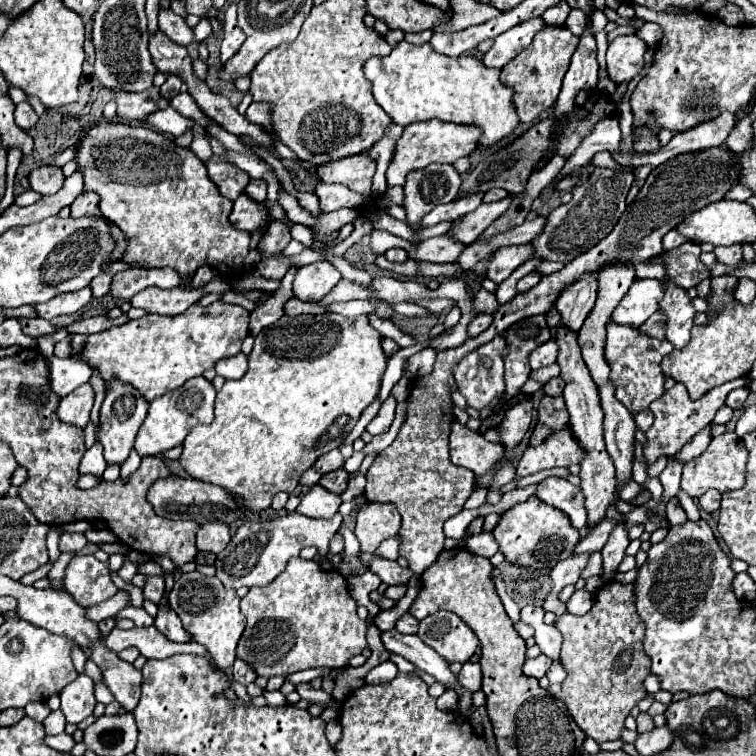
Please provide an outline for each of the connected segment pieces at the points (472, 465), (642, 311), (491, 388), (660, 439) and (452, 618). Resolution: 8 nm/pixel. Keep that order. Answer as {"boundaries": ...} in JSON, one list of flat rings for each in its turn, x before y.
{"boundaries":[[[453,421,449,447,451,447,451,463,471,469,477,477,495,469,497,461,503,457,503,445,485,441,481,433,463,427,459,421]],[[635,279,629,287,629,293,613,311,611,321,619,325,639,327,657,311,657,299,661,299,661,281]],[[493,337,489,343,477,347,465,355,455,367,453,377,473,409,483,409,493,397,505,391,503,381,503,359,497,349,505,345,503,337]],[[739,377,739,379,727,381,727,383,711,389,709,393,705,393,705,397,701,397,699,401,691,401,689,395,687,395,687,389,681,383,675,383,669,391,665,391,657,401,651,403,651,413,653,413,655,421,645,431,645,435,647,435,647,441,643,443,645,461,651,465,661,455,665,455,665,457,675,455,691,437,695,437,701,429,705,429,709,423,713,423,713,417,715,417,717,409,721,409,725,405,727,393,737,389,737,387,745,387,745,383,747,383,747,377]],[[451,611,421,619,417,635,447,663,467,663,479,645,477,635]]]}

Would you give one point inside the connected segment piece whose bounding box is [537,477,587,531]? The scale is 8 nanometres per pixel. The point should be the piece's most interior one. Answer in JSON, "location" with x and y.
{"location":[557,492]}

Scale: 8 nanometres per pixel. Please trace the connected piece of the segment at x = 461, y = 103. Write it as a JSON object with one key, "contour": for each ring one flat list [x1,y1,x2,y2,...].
{"contour":[[401,41,389,57,373,57,365,63,365,75,373,81,373,95,381,109,397,125,409,125,413,121,439,119,459,125,475,125,483,131,479,147,493,147,503,137,509,137,519,117,513,105,513,89,499,81,497,69,485,69,475,57,441,57,433,53,429,43,409,45]]}

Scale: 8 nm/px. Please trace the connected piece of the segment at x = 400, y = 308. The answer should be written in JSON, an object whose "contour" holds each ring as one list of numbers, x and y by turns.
{"contour":[[401,302,392,305,396,313,409,317,429,315,431,313,427,309,410,302]]}

